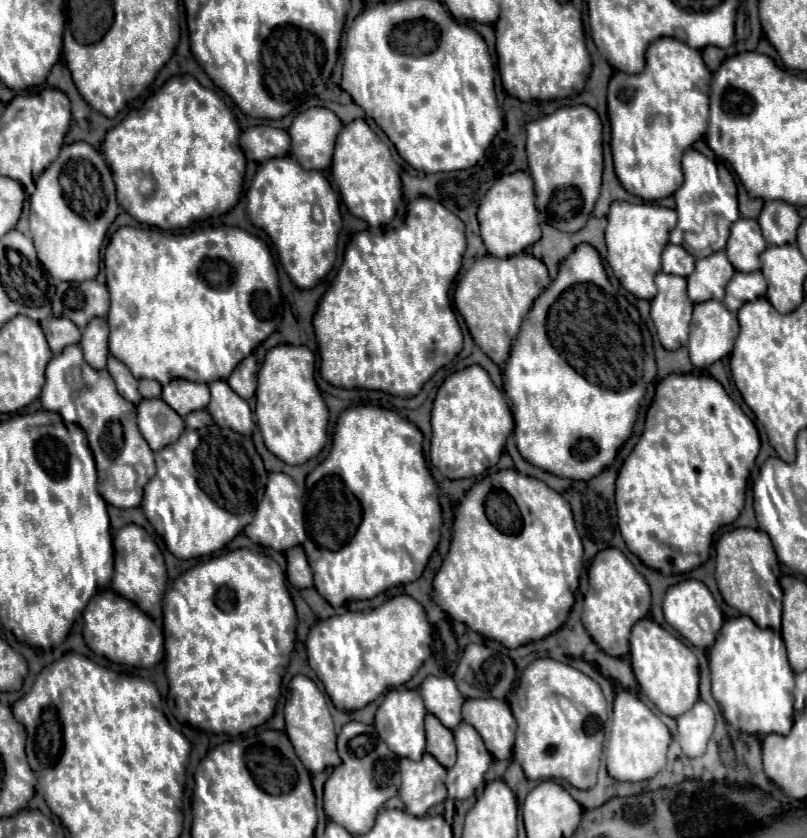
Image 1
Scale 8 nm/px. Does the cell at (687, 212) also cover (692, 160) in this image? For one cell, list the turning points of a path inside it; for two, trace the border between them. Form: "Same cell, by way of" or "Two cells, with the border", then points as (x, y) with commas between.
Same cell, by way of (682, 207), (686, 191)

